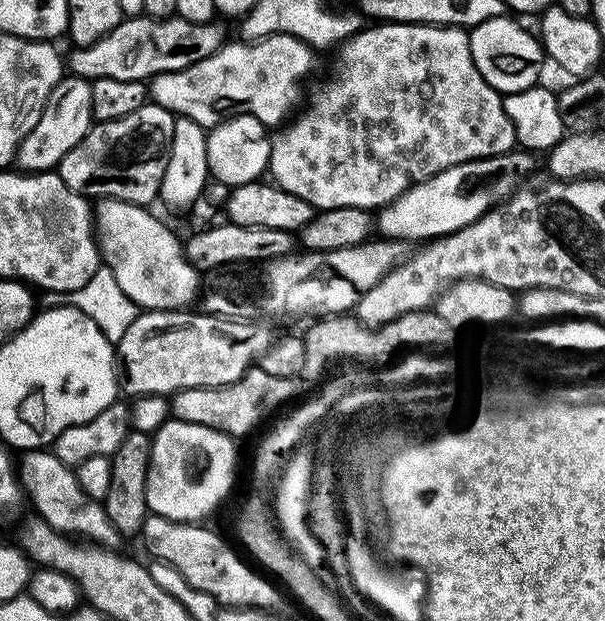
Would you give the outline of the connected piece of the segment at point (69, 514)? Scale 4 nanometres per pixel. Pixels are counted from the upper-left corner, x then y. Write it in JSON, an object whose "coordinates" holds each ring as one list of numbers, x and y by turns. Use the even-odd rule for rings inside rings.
{"coordinates":[[52,449,26,450,19,458,19,481,24,493,33,497,33,506,38,510,40,517,55,527,65,526,62,534,80,536,87,540,90,534,97,534,94,543,101,538,113,538,113,526,104,505,98,499,93,498,85,490,82,490,78,475,72,467,63,464]]}

